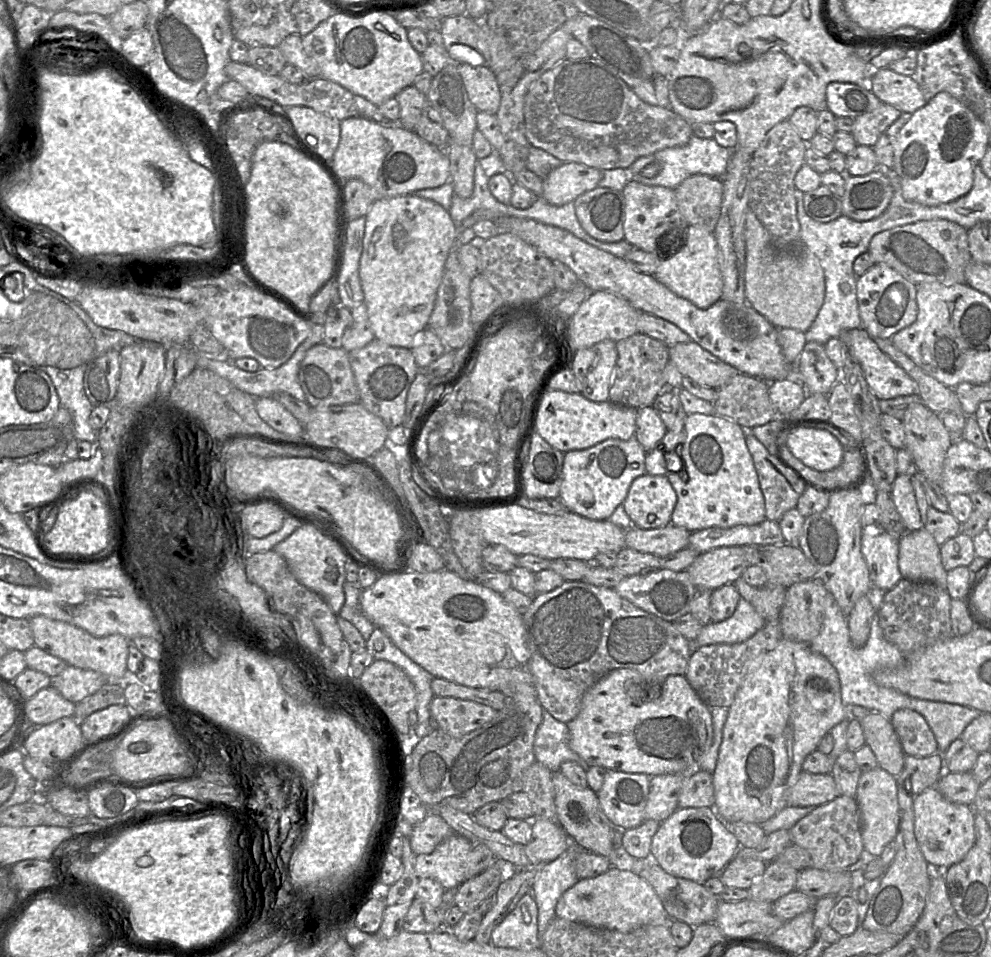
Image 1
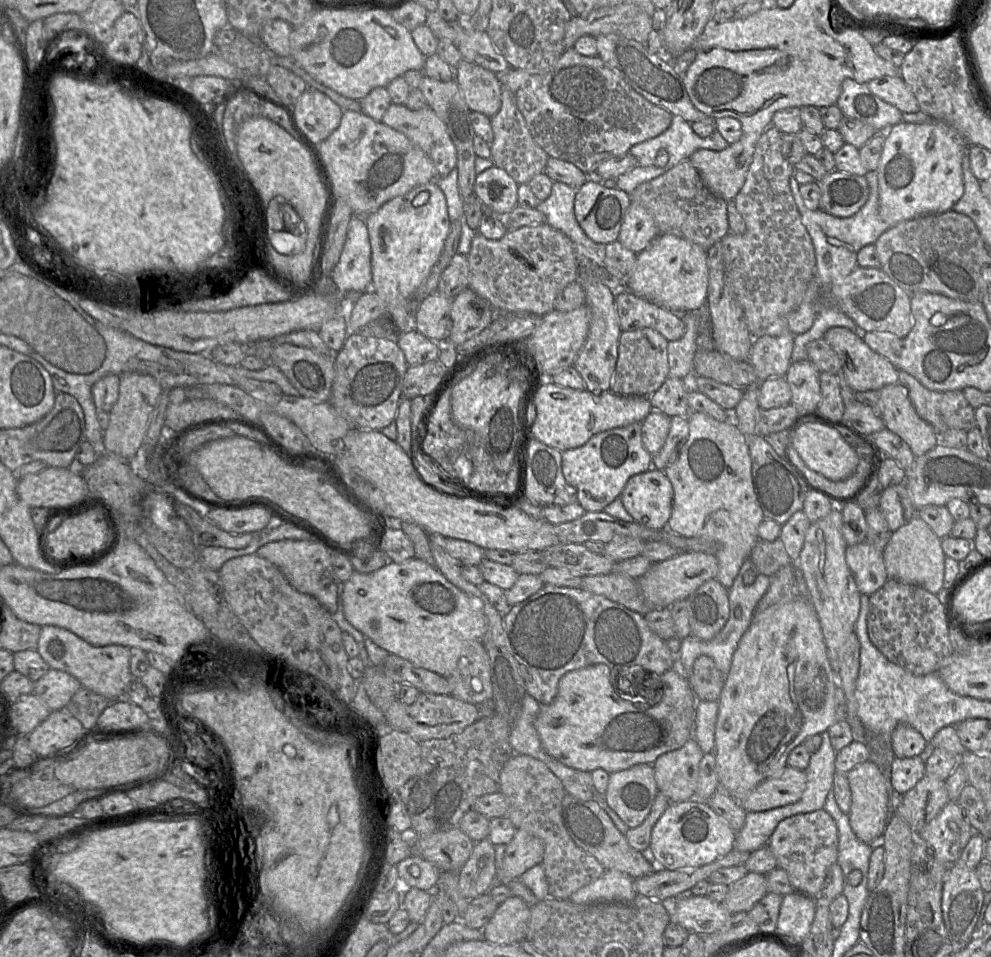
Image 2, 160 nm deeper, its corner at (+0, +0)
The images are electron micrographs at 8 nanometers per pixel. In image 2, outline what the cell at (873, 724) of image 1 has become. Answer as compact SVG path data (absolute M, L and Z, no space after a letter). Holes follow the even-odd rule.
M797 595L786 602L778 602L761 612L755 612L750 626L741 637L734 652L730 671L717 701L719 710L715 727L714 753L716 771L722 790L737 801L743 800L758 784L787 767L788 755L796 746L801 745L806 738L817 734L821 735L823 732L828 731L838 720L845 719L840 718L839 709L835 705L834 693L837 686L840 685L827 656L827 647L824 642L820 621L808 599Z

